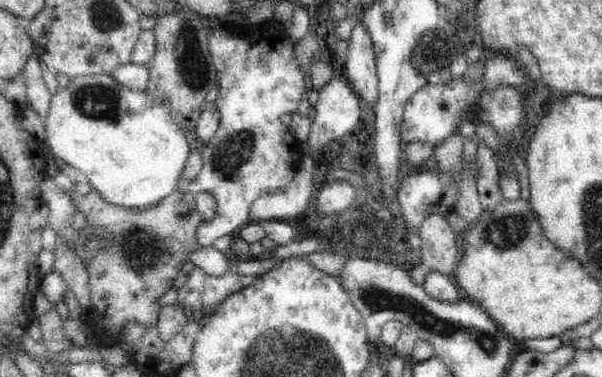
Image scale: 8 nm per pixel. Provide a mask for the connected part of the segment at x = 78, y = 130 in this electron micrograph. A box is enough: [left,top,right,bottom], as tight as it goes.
[46,74,191,209]

